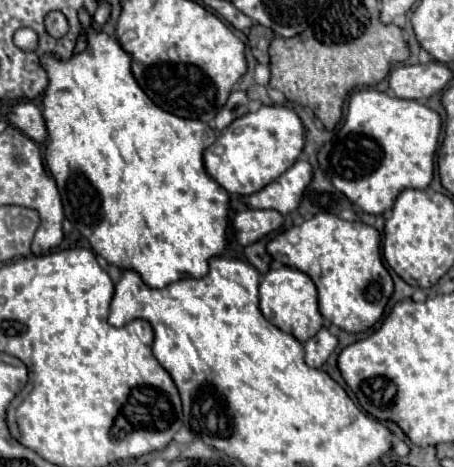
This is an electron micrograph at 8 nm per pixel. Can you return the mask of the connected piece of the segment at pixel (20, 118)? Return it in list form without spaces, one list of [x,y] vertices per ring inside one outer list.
[[[27,101],[27,103],[17,103],[11,107],[9,111],[9,121],[13,127],[17,127],[19,131],[23,131],[27,137],[31,137],[33,141],[37,143],[43,143],[45,137],[47,137],[47,131],[45,131],[45,121],[43,121],[43,115],[41,115],[41,109]]]

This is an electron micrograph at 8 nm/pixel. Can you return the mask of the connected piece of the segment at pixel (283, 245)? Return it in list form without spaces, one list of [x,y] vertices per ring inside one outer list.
[[[331,213],[315,217],[281,231],[267,243],[267,253],[287,265],[309,275],[319,293],[321,315],[347,333],[361,333],[373,327],[385,311],[393,293],[393,281],[383,267],[379,253],[379,233],[361,221],[343,221]]]

